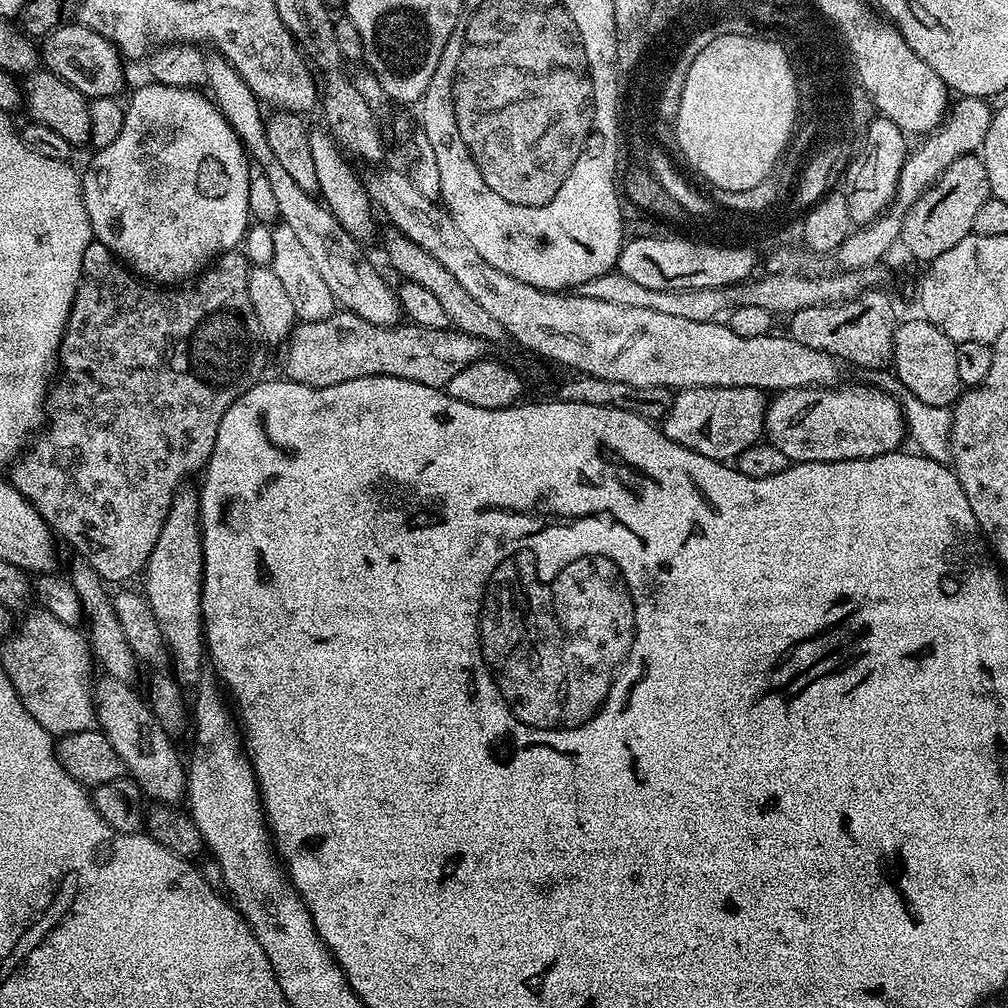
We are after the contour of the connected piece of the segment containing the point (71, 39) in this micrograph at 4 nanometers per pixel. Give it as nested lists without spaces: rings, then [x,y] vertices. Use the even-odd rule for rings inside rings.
[[[64,22],[60,27],[52,29],[47,36],[43,37],[40,58],[47,71],[58,74],[58,78],[70,82],[70,86],[74,86],[83,96],[119,97],[120,91],[124,88],[126,64],[120,51],[109,40],[102,38],[102,34],[81,24]]]

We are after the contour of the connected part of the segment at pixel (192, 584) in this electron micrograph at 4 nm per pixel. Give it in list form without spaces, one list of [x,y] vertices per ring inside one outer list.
[[[188,486],[181,487],[177,491],[176,495],[172,497],[172,505],[170,510],[166,514],[166,518],[162,522],[160,527],[160,533],[158,534],[158,542],[154,542],[154,550],[150,550],[148,555],[148,560],[144,564],[144,571],[142,573],[142,581],[144,580],[144,588],[142,587],[142,595],[145,600],[147,600],[150,610],[156,622],[158,624],[158,630],[162,634],[164,639],[163,647],[166,649],[167,655],[170,657],[170,664],[172,660],[172,669],[170,669],[171,675],[174,677],[177,684],[181,686],[187,686],[187,684],[192,684],[191,686],[197,685],[200,678],[200,656],[202,660],[202,655],[204,652],[203,641],[202,641],[202,621],[200,618],[200,581],[204,573],[204,552],[200,549],[200,497],[195,491],[192,492],[188,489]]]

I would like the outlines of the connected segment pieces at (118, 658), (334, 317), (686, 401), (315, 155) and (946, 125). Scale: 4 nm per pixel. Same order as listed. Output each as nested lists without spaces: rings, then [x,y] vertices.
[[[76,558],[73,561],[70,583],[74,594],[78,596],[82,613],[82,624],[86,629],[88,647],[92,649],[93,661],[99,667],[100,664],[104,667],[102,672],[105,676],[112,676],[116,680],[125,682],[135,681],[138,661],[126,642],[126,634],[122,634],[122,626],[118,623],[118,616],[114,614],[112,596],[110,592],[104,589],[107,588],[105,581],[101,580],[96,571],[90,565],[84,563],[83,560]]]
[[[336,310],[324,320],[297,323],[284,346],[283,375],[315,388],[367,376],[393,376],[444,390],[456,374],[485,359],[490,350],[490,344],[482,338],[451,327],[427,328],[401,322],[394,328],[383,328],[343,310]]]
[[[682,388],[673,395],[662,430],[670,442],[711,460],[732,462],[742,450],[761,443],[770,400],[758,388]]]
[[[313,127],[308,133],[310,155],[314,161],[314,171],[318,177],[319,199],[334,214],[334,218],[338,218],[338,222],[355,240],[367,242],[372,236],[374,205],[368,196],[365,181],[356,177],[355,170],[348,165],[350,160],[344,150],[323,127],[320,128]]]
[[[960,96],[951,105],[950,111],[944,118],[944,123],[935,132],[925,135],[920,145],[909,151],[904,159],[902,172],[898,178],[898,190],[896,191],[895,207],[907,210],[918,202],[918,198],[936,179],[954,162],[963,156],[973,155],[977,150],[983,149],[986,130],[990,130],[990,122],[994,111],[993,105],[987,99],[979,96]]]

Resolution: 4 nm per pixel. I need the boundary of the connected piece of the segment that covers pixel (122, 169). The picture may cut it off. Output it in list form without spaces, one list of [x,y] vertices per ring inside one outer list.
[[[155,82],[147,83],[133,94],[132,101],[127,101],[122,131],[118,133],[118,138],[114,138],[110,146],[99,149],[95,153],[96,157],[89,162],[88,169],[83,169],[80,189],[84,195],[84,205],[86,214],[90,218],[93,237],[99,243],[105,244],[113,256],[123,261],[137,277],[156,286],[176,286],[181,282],[191,281],[197,273],[209,267],[210,262],[215,261],[221,254],[233,251],[248,231],[250,215],[247,194],[250,190],[250,170],[248,170],[250,156],[228,119],[220,113],[219,108],[203,91],[200,93],[196,88],[175,88]]]

